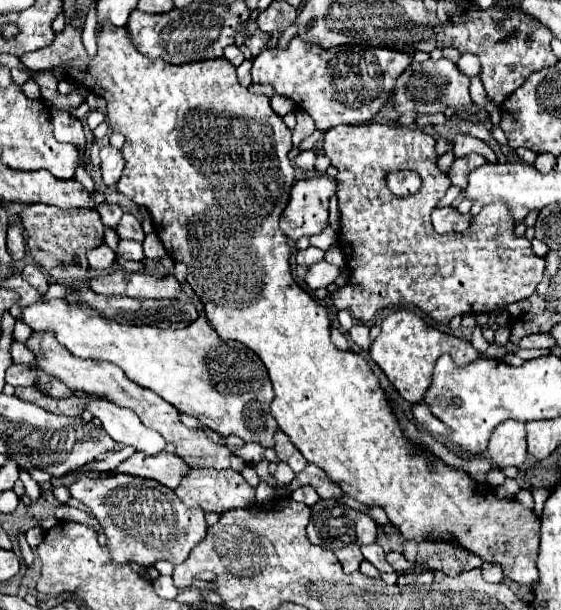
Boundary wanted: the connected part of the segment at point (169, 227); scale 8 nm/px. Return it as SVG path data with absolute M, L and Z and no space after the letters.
M104 23L104 29L100 31L98 35L98 53L94 59L88 57L84 45L82 45L82 39L80 39L80 31L74 29L72 25L66 25L66 29L62 33L56 35L54 43L40 49L40 51L34 51L34 53L26 53L24 57L20 57L20 61L30 69L30 71L50 71L54 67L64 67L70 75L72 75L72 81L78 81L78 83L84 83L88 91L104 97L108 101L108 125L112 131L118 131L126 137L126 143L122 147L122 155L126 159L126 167L124 167L124 173L118 181L118 191L128 195L136 205L142 205L148 209L150 217L152 217L152 223L154 223L154 229L156 229L156 235L160 237L160 241L164 243L168 255L174 259L174 261L182 261L188 265L188 275L186 275L186 281L190 283L190 287L194 289L194 293L200 297L200 301L204 303L204 311L206 311L206 319L208 323L218 331L218 335L228 341L228 339L234 339L234 341L240 341L244 343L246 347L250 347L260 359L262 363L266 365L268 373L270 373L270 381L272 381L272 387L274 387L274 401L270 405L270 411L274 415L274 419L278 421L278 427L290 437L290 441L296 445L296 449L306 457L308 463L314 463L318 465L320 469L326 471L326 475L336 481L340 485L340 489L364 503L364 505L380 505L386 513L388 513L388 519L392 521L392 525L406 537L406 539L424 539L424 537L444 537L444 535L452 535L452 539L460 545L464 545L466 549L470 549L472 553L476 553L478 557L482 557L484 561L496 561L502 565L506 577L510 577L512 581L516 583L522 583L522 585L534 585L536 579L539 578L538 569L536 569L536 555L538 555L539 543L540 543L540 518L534 515L534 511L528 511L524 509L516 499L496 499L494 497L494 487L490 485L480 485L476 481L472 481L462 469L450 469L448 465L444 465L438 457L434 457L436 461L428 463L424 457L416 457L412 455L412 445L410 441L404 439L402 435L402 429L386 401L386 395L384 395L384 389L380 387L378 383L378 377L372 373L372 369L368 367L368 363L364 361L364 357L360 357L358 353L354 351L340 351L332 341L330 341L330 319L328 319L328 313L322 305L318 305L294 279L292 279L292 273L290 273L290 247L288 247L288 237L280 231L278 227L278 219L284 211L284 207L288 205L288 199L290 199L290 189L296 181L296 169L292 165L292 161L288 159L288 151L292 149L292 131L284 125L282 117L278 117L272 107L270 107L270 99L266 95L254 95L250 93L246 87L242 87L238 83L238 77L236 77L236 67L226 61L224 57L220 59L212 59L212 61L196 61L196 63L188 63L188 65L172 65L172 63L166 63L166 61L160 61L160 59L148 59L144 55L140 55L136 51L136 47L132 45L132 41L128 39L128 33L124 27L112 27L110 23Z

